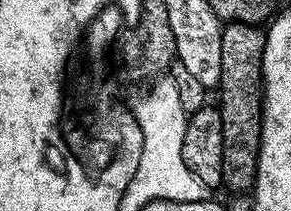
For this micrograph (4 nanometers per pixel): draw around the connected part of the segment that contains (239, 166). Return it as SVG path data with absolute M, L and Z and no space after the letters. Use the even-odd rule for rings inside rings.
M230 21L221 30L221 102L219 108L223 119L223 167L221 168L221 185L229 188L233 195L245 195L252 190L257 178L257 160L261 146L261 100L265 94L261 80L263 79L263 51L265 50L264 28L244 25L238 21Z

